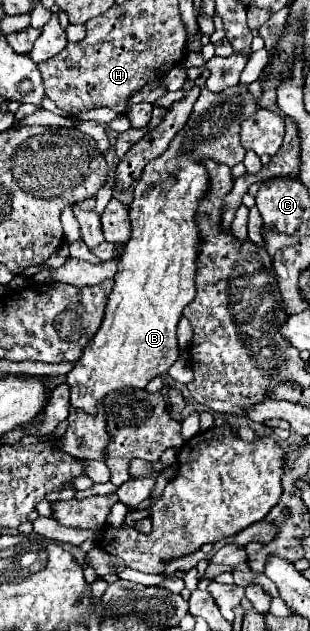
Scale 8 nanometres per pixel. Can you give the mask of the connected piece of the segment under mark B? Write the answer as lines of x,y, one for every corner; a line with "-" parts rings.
235,85
225,89
223,93
211,93
209,89
203,89
195,109
187,121
187,125
175,135
169,149
145,165
133,193
133,203
129,207
133,237
125,247
125,253
121,257
117,275
115,275
115,287
109,295
105,319
93,337
91,345
85,347
83,357
75,363
73,371
67,375
67,385
71,385
71,405
77,409
83,409
87,413
95,413
97,401
105,397
105,393
119,389
123,385
131,387
145,387
149,379
167,373
167,369
177,361
179,347
177,347
177,323
181,319
181,311
189,301
195,297
195,263
199,253
199,227
195,225
197,205
207,195
209,179
205,167
197,159
213,159
217,163
225,163
229,167
237,165
245,157
245,149
239,143
239,123
249,119
255,113
257,105
253,95
247,91
247,87

